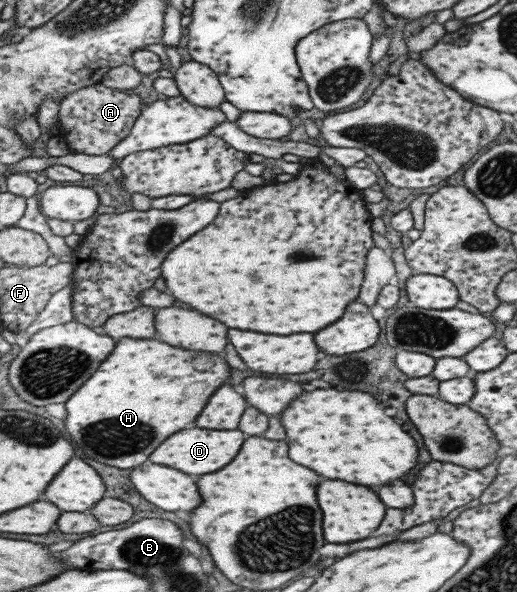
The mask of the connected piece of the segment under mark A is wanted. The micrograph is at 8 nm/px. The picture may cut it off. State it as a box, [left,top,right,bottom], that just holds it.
[58,84,145,155]

